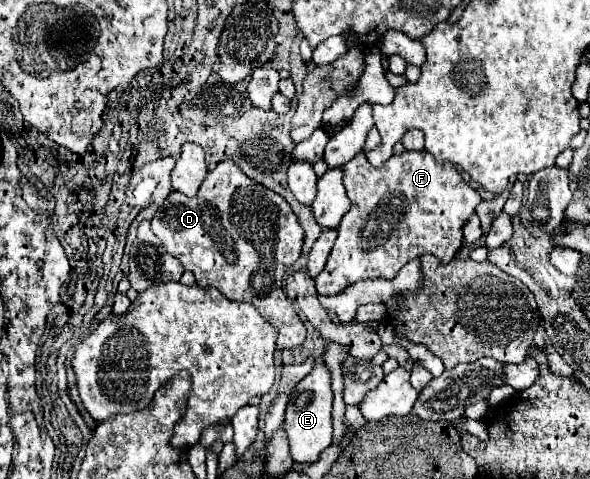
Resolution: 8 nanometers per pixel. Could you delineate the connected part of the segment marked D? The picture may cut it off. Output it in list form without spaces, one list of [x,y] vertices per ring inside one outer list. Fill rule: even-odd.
[[[219,162],[203,180],[199,192],[189,198],[181,192],[171,192],[165,204],[157,210],[151,220],[153,234],[163,242],[163,248],[177,258],[185,270],[195,274],[199,286],[213,286],[223,296],[233,302],[249,302],[257,308],[257,312],[267,318],[267,322],[277,328],[277,348],[297,348],[305,342],[305,324],[297,316],[293,304],[287,300],[283,292],[283,276],[285,270],[299,258],[303,244],[303,228],[287,204],[287,200],[273,190],[257,184],[249,176],[241,172],[241,168],[231,162]]]

